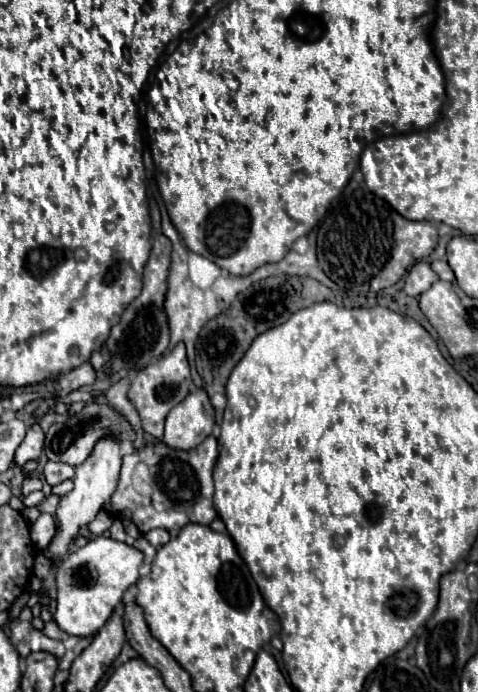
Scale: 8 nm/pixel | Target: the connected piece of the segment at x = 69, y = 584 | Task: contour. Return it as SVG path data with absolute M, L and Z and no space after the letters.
M95 537L85 547L71 545L68 553L57 563L57 607L53 613L61 631L75 637L95 635L111 617L123 593L139 579L143 553L127 543L109 537Z

